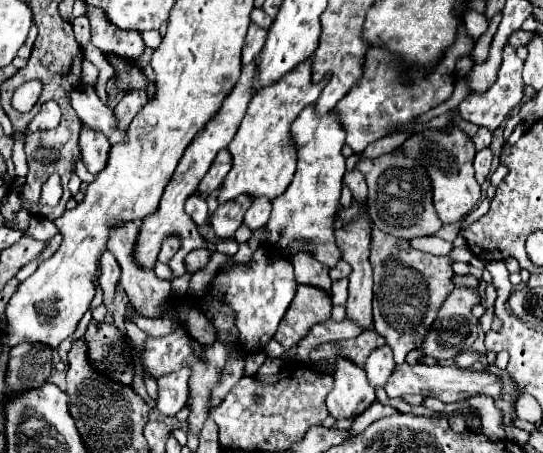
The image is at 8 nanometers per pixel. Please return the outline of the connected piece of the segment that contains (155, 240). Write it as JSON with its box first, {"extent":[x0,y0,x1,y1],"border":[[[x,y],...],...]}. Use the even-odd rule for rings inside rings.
{"extent":[131,61,257,281],"border":[[[253,61],[251,65],[247,65],[239,77],[239,83],[233,87],[233,91],[227,95],[227,99],[223,101],[223,107],[219,109],[219,113],[207,123],[207,127],[195,137],[195,141],[191,141],[191,145],[187,147],[185,155],[181,157],[161,201],[159,201],[159,209],[155,213],[151,213],[151,217],[145,217],[143,219],[143,225],[139,227],[139,241],[135,243],[135,253],[131,257],[135,257],[135,261],[139,261],[139,265],[145,265],[145,269],[153,269],[155,267],[155,261],[157,261],[157,253],[161,249],[161,243],[163,239],[169,235],[175,234],[180,240],[181,247],[179,251],[169,261],[168,266],[172,271],[172,277],[169,281],[183,275],[186,272],[184,260],[186,255],[195,249],[204,248],[206,241],[197,233],[197,227],[193,223],[193,219],[185,213],[183,209],[183,203],[189,195],[193,195],[197,191],[197,185],[199,181],[203,179],[203,175],[207,173],[207,169],[211,167],[215,155],[225,149],[231,139],[235,137],[237,133],[237,127],[245,115],[245,109],[253,97],[253,91],[251,87],[255,85],[255,73],[257,73],[257,61]]]}

